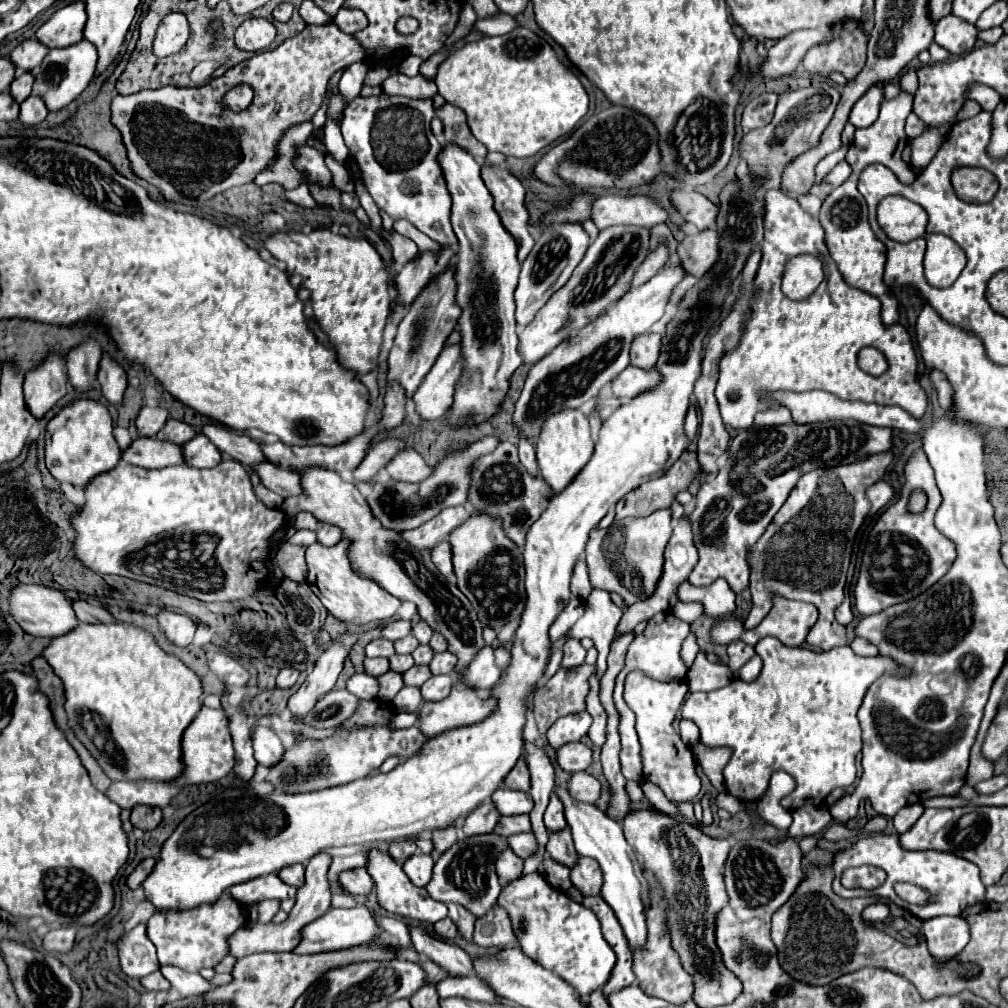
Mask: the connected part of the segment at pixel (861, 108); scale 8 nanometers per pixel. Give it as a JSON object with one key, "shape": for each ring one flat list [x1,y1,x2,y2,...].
{"shape":[[873,86,869,88,853,106,851,114,849,114,849,122,855,126,855,128,861,128,861,126,869,126,871,122,877,120,879,116,879,104,883,100,883,92,879,86]]}

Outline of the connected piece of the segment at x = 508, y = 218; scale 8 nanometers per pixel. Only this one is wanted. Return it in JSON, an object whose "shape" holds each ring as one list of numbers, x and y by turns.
{"shape":[[481,168,483,182,495,200,495,210,503,226,517,242,518,260,525,260,527,252,533,248,533,238,529,234,529,212,525,208,525,188,523,184,503,168]]}

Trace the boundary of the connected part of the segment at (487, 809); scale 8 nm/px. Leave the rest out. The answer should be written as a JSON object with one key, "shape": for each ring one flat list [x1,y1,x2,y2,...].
{"shape":[[485,800,481,806,477,806,463,822,461,830,465,836,479,836,479,834,489,834,493,832,495,824,499,820,499,812,495,812,495,806]]}

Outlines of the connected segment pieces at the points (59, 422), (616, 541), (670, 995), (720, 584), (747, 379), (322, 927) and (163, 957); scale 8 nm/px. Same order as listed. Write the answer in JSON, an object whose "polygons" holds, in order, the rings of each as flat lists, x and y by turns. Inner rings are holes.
{"polygons":[[[75,400,65,406,49,424,45,436,45,464,57,482,85,488,95,476,109,472,121,460,121,450,113,438,113,422,105,406,93,400]],[[663,508,645,518,625,518,613,522,609,528,595,528,587,542,587,568,595,588,617,592,627,606,647,600,659,578,663,576,663,550,671,538,671,510],[603,546,617,546,621,550,607,552]],[[645,872,645,876,653,884,651,912,649,912,649,924,647,924,649,936,647,936,647,948,643,948,643,952,639,952,639,956,633,956,633,972,637,976,637,986,645,994,681,1006,681,1004,689,1002,693,996,693,980,691,980,691,976,687,976,687,972,683,972,683,968,679,964,679,956,677,956,677,952,673,952,673,948,669,944,669,936,667,936,667,928,665,928,665,908,661,906,663,898,661,898,659,884,655,882,655,878,649,872]],[[687,580,679,584,679,600,681,602,701,602,705,606,705,614,713,618,723,618,725,614,733,614,735,610,735,592,727,584,727,580,715,580,709,586,691,586]],[[767,190,765,238,761,252,763,258,753,280,755,292,751,300,751,314,743,322,739,346,729,350,719,364,721,372,715,396,719,400,725,426,745,430,751,426,757,412,779,408,781,404,771,398,777,390,825,390,843,400,899,406,913,418,921,418,927,410,927,394,917,380,918,358,907,330,901,324,885,326,879,316,879,300,847,286,835,268,835,262,829,258,821,224,803,212,795,198,785,196,781,190],[799,252,819,256,827,276,811,298,791,302,785,300,779,288,779,276,783,272,783,260,797,256],[799,304,803,304,803,308,799,308],[873,340,875,344,881,344,877,350,883,350,889,365,887,372,881,376,871,376,857,366,859,350,873,346],[801,344,807,348,801,348],[729,392,737,392,739,400,731,402,727,398]],[[365,906,355,908,331,908,327,914,323,914,315,924,307,924,303,928,303,944,295,948,295,954,319,954,319,952,335,952,335,950,347,950,361,944,371,944,381,936,381,928,375,920,375,916]],[[225,890,213,904,201,904,197,908,191,910,161,910,155,912,149,922,147,922,147,936,151,938,151,942,157,948,157,958,161,966,177,966,181,970,187,972,199,972,201,968,215,968,225,956,229,956,229,938,243,928,247,922,247,918,243,916,243,908,237,900,233,900,233,896,229,894,229,890]]]}

